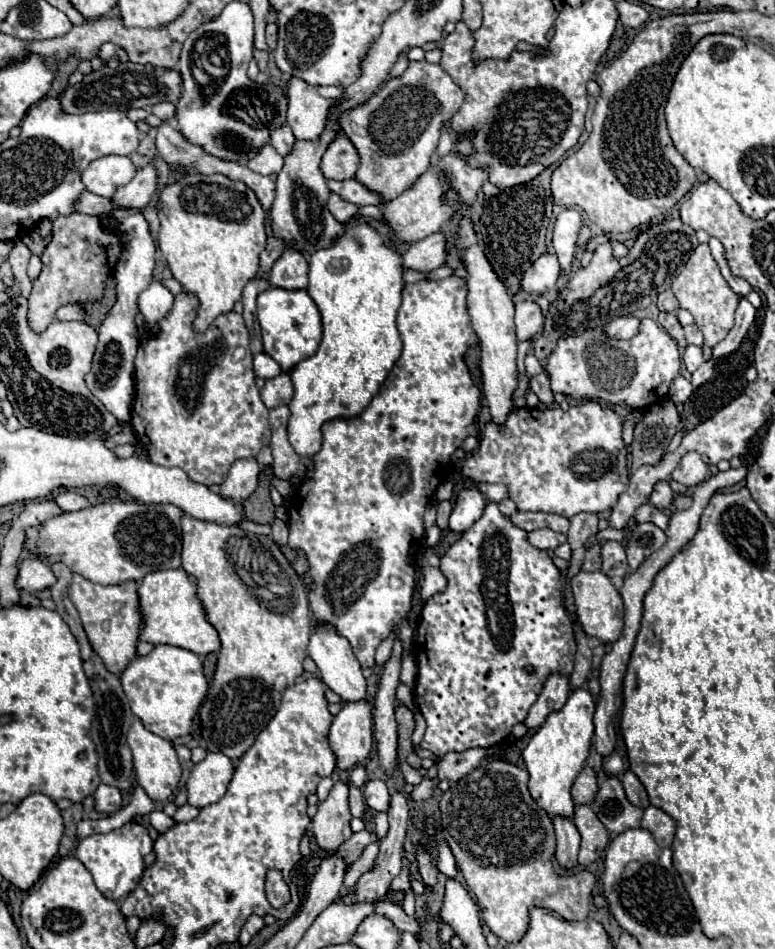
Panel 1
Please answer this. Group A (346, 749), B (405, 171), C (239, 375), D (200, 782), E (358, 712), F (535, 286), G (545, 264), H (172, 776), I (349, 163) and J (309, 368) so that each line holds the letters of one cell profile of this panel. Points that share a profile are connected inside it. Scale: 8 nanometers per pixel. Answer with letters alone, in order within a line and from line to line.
A E
B
C
D
F G
H
I
J

